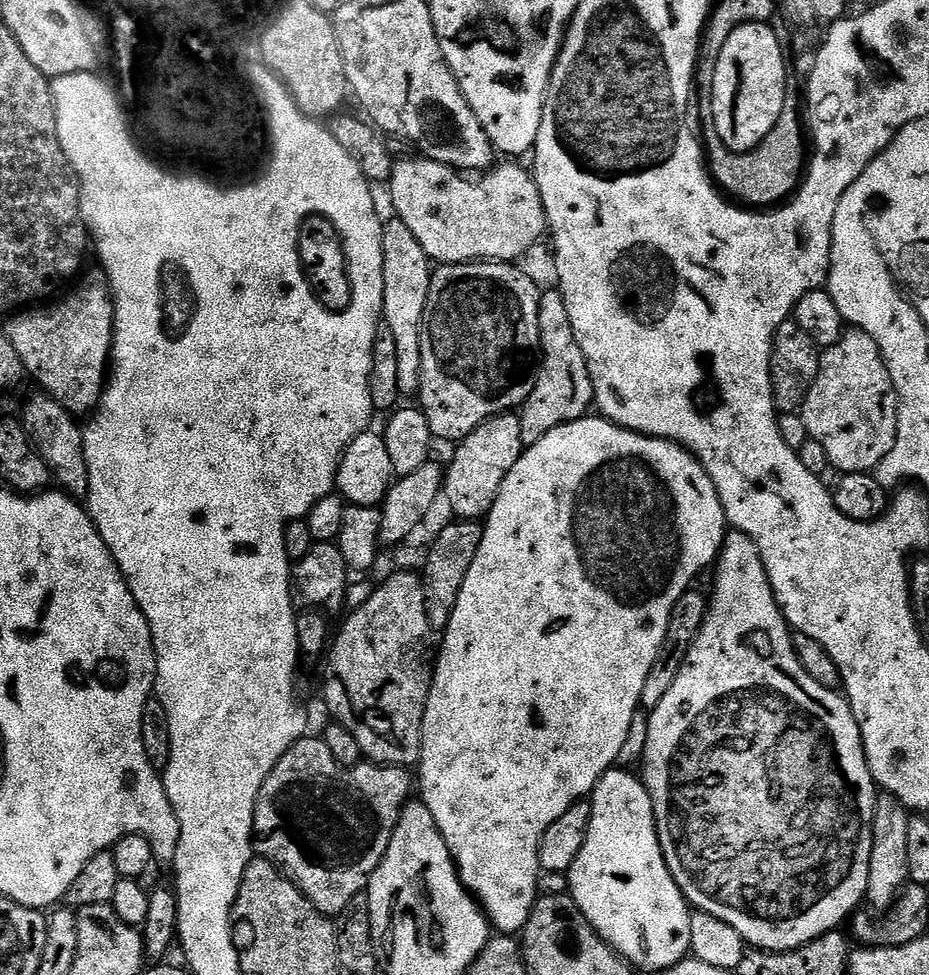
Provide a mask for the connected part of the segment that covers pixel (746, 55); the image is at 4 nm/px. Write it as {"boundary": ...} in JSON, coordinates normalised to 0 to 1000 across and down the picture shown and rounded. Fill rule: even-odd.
{"boundary":[[[800,25],[799,27],[794,27],[794,31],[790,31],[790,35],[786,35],[786,39],[781,39],[781,47],[777,47],[777,55],[773,55],[773,64],[769,72],[769,84],[766,85],[766,116],[769,117],[771,139],[775,143],[776,149],[778,149],[783,155],[784,152],[788,155],[785,157],[795,158],[798,156],[812,154],[825,142],[825,137],[829,137],[829,133],[835,131],[837,121],[844,115],[844,102],[850,96],[850,90],[848,90],[850,70],[847,65],[844,67],[844,51],[846,55],[845,46],[844,49],[840,46],[840,41],[835,38],[834,31],[827,25]]]}

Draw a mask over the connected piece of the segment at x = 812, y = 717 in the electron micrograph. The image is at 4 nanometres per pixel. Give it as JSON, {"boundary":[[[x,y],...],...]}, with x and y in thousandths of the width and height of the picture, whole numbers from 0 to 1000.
{"boundary":[[[785,545],[775,561],[775,568],[771,571],[770,587],[771,596],[766,599],[762,629],[753,640],[753,649],[745,659],[741,674],[732,682],[730,695],[726,695],[726,704],[721,704],[717,716],[713,716],[713,720],[708,720],[708,724],[701,727],[698,734],[691,799],[698,807],[704,827],[706,854],[710,861],[715,883],[742,928],[794,954],[802,969],[818,972],[822,976],[849,976],[876,966],[882,960],[890,960],[891,957],[901,955],[905,951],[904,947],[909,943],[910,947],[931,926],[936,901],[939,844],[945,809],[934,789],[928,753],[917,731],[917,723],[903,709],[895,710],[881,704],[881,699],[876,699],[876,695],[872,695],[872,691],[868,691],[868,687],[863,687],[863,681],[859,679],[853,662],[854,649],[842,626],[835,621],[829,593],[816,568],[816,560],[812,560],[812,556],[803,548]]]}

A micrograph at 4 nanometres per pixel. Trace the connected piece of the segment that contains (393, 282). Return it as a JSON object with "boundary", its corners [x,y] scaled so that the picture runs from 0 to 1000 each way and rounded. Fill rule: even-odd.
{"boundary":[[[422,224],[413,230],[413,243],[411,244],[411,256],[413,257],[413,268],[411,269],[411,285],[413,286],[413,323],[411,330],[420,338],[420,343],[424,343],[424,352],[428,354],[428,400],[432,407],[447,407],[452,401],[452,381],[454,379],[454,343],[453,336],[456,334],[456,319],[459,318],[459,306],[463,302],[463,289],[465,288],[466,272],[461,266],[459,256],[454,256],[454,252],[450,252],[450,244],[446,244],[446,240],[441,240],[441,232],[434,230],[429,224]]]}

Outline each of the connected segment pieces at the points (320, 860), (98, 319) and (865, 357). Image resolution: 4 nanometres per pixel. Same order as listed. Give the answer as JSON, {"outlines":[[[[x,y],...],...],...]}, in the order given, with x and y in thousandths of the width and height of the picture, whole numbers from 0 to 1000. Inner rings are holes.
{"outlines":[[[[328,757],[322,759],[315,767],[308,769],[308,773],[297,783],[295,790],[291,790],[291,794],[286,798],[286,802],[282,806],[282,810],[276,819],[276,830],[273,831],[273,843],[271,844],[271,864],[273,874],[279,881],[292,882],[315,907],[322,911],[328,921],[346,935],[348,939],[354,942],[365,941],[375,934],[379,923],[383,918],[391,916],[396,910],[397,903],[400,902],[403,892],[408,886],[405,882],[411,882],[416,872],[419,870],[420,859],[427,847],[427,841],[431,838],[432,831],[439,824],[446,812],[446,800],[439,797],[440,793],[434,788],[420,787],[418,785],[408,785],[399,782],[389,782],[382,784],[380,788],[370,788],[364,782],[360,782],[360,777],[355,773],[355,765],[351,765],[348,757]]],[[[102,278],[95,284],[91,282],[72,303],[65,306],[70,308],[61,307],[51,315],[23,318],[6,332],[9,346],[15,359],[19,359],[19,367],[24,367],[27,383],[33,389],[36,386],[51,405],[79,425],[98,424],[107,415],[118,381],[123,343],[121,295],[111,278]]],[[[925,338],[910,339],[901,353],[884,360],[883,378],[859,426],[865,431],[870,450],[881,453],[881,457],[889,462],[892,477],[901,480],[901,485],[938,484],[945,474],[958,466],[958,462],[962,462],[967,441],[964,401],[958,379],[954,379],[949,363],[936,343]]]]}

